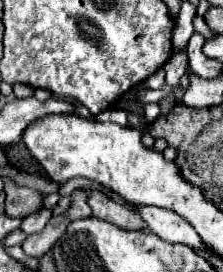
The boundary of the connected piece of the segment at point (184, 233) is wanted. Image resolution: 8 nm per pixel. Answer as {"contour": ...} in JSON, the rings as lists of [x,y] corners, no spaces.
{"contour":[[[138,207],[138,211],[146,221],[148,231],[158,235],[162,241],[184,243],[194,251],[206,249],[206,245],[202,245],[202,239],[198,237],[198,233],[194,233],[190,223],[182,221],[182,217],[178,217],[176,213],[160,207]]]}

